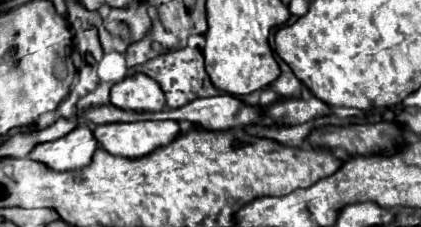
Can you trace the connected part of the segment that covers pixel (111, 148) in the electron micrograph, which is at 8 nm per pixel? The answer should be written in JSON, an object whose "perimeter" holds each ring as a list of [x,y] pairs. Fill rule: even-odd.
{"perimeter":[[[175,120],[163,122],[131,122],[131,124],[103,124],[93,130],[101,148],[109,154],[125,158],[141,158],[155,148],[167,146],[181,134],[181,128]]]}

